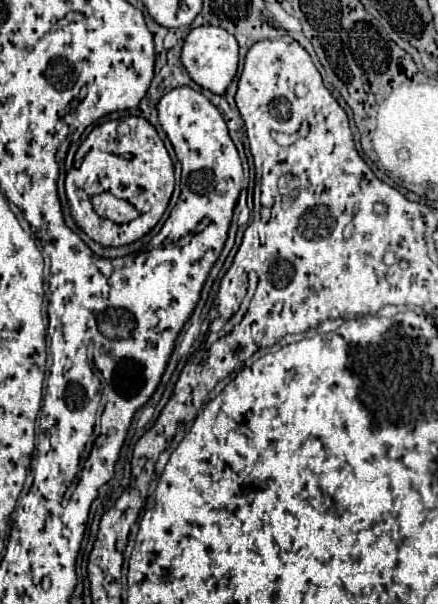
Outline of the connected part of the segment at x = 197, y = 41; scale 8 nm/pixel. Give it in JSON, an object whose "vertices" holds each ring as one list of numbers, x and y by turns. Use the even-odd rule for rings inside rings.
{"vertices":[[202,25,188,33,182,47,182,65,186,67,190,79,216,95,224,95,228,85,232,83,238,67,238,41,222,27]]}

